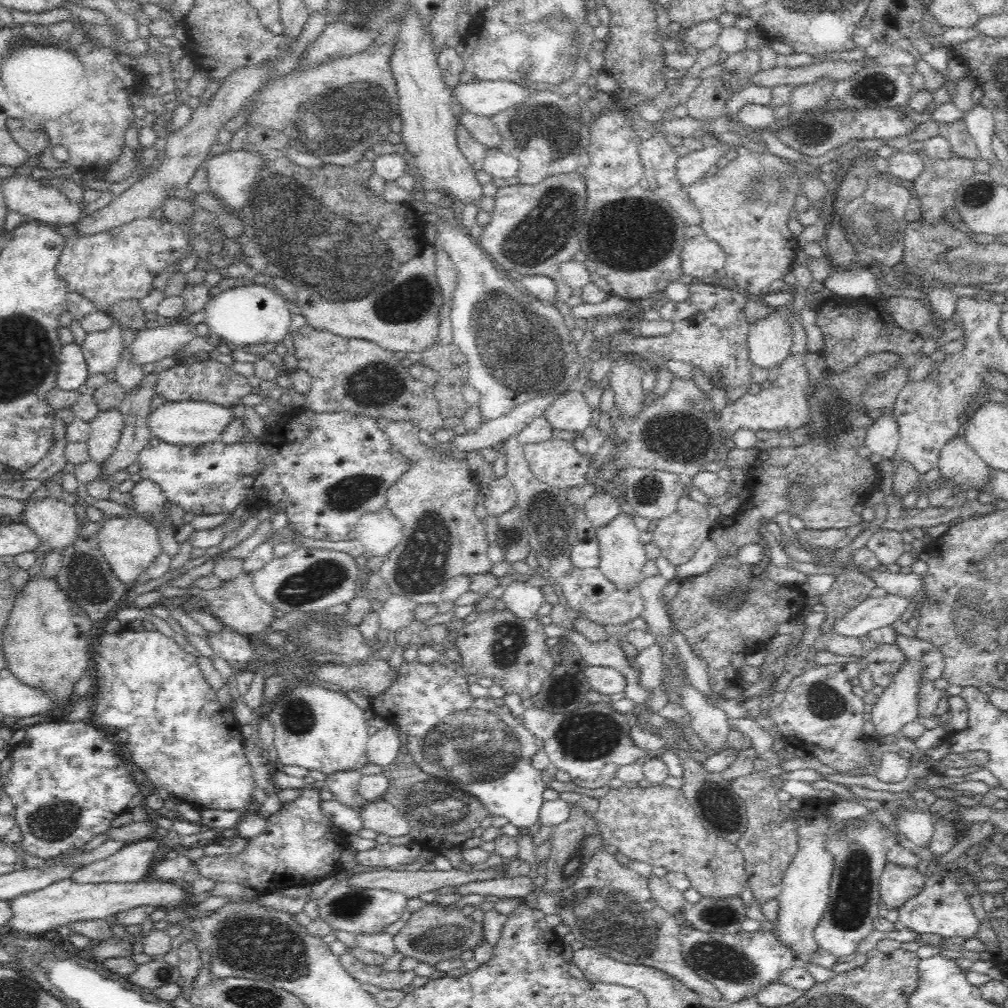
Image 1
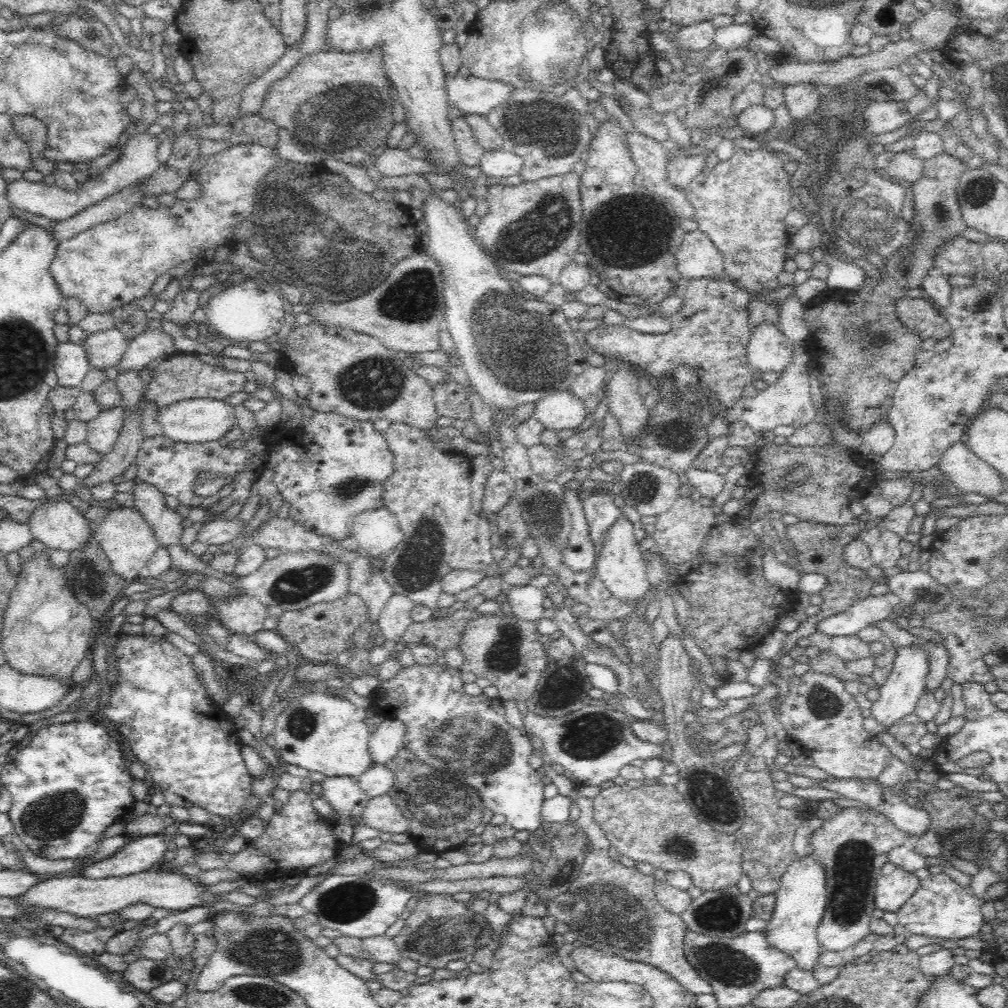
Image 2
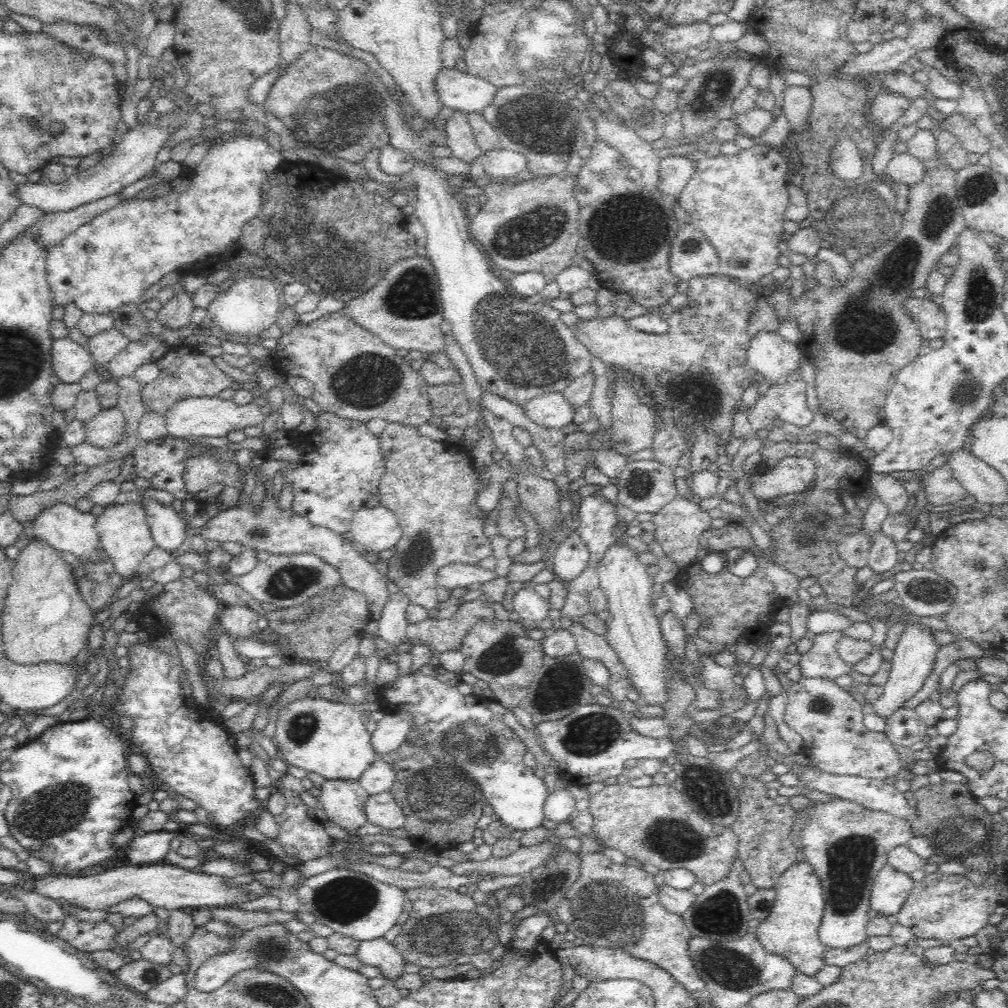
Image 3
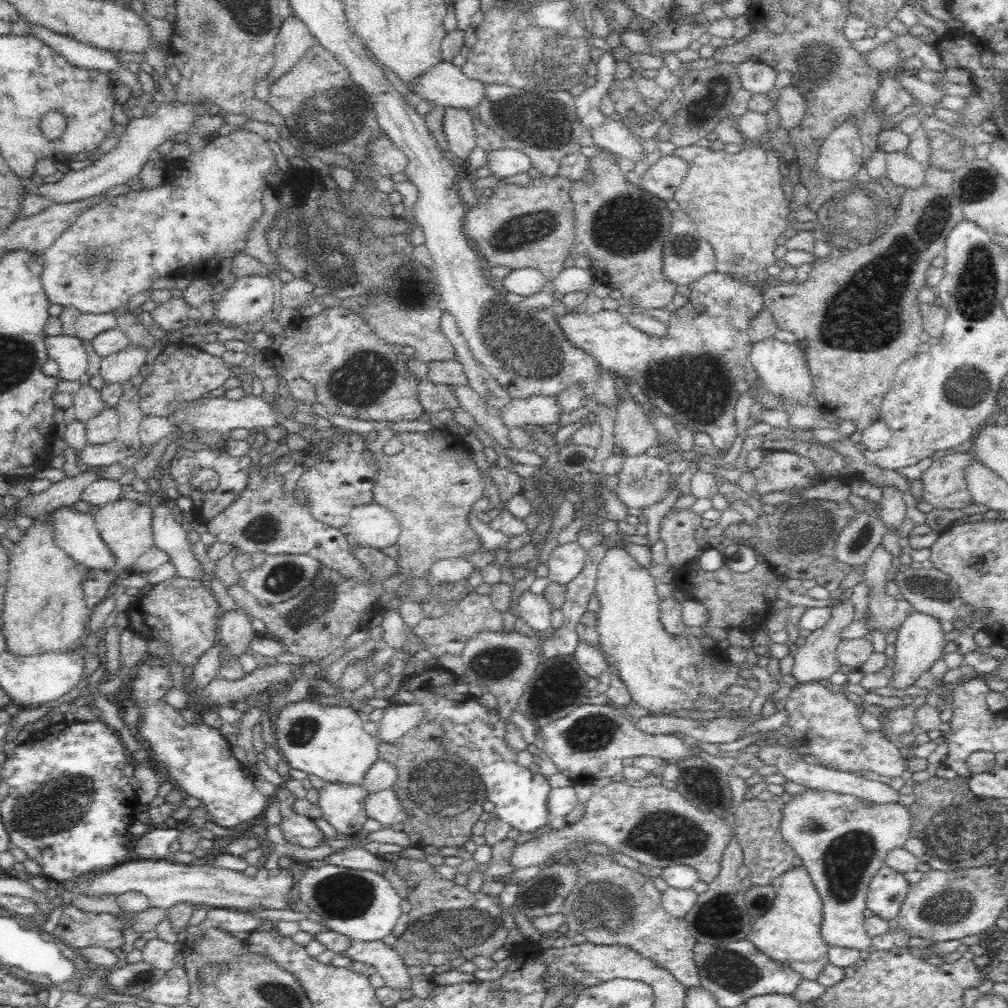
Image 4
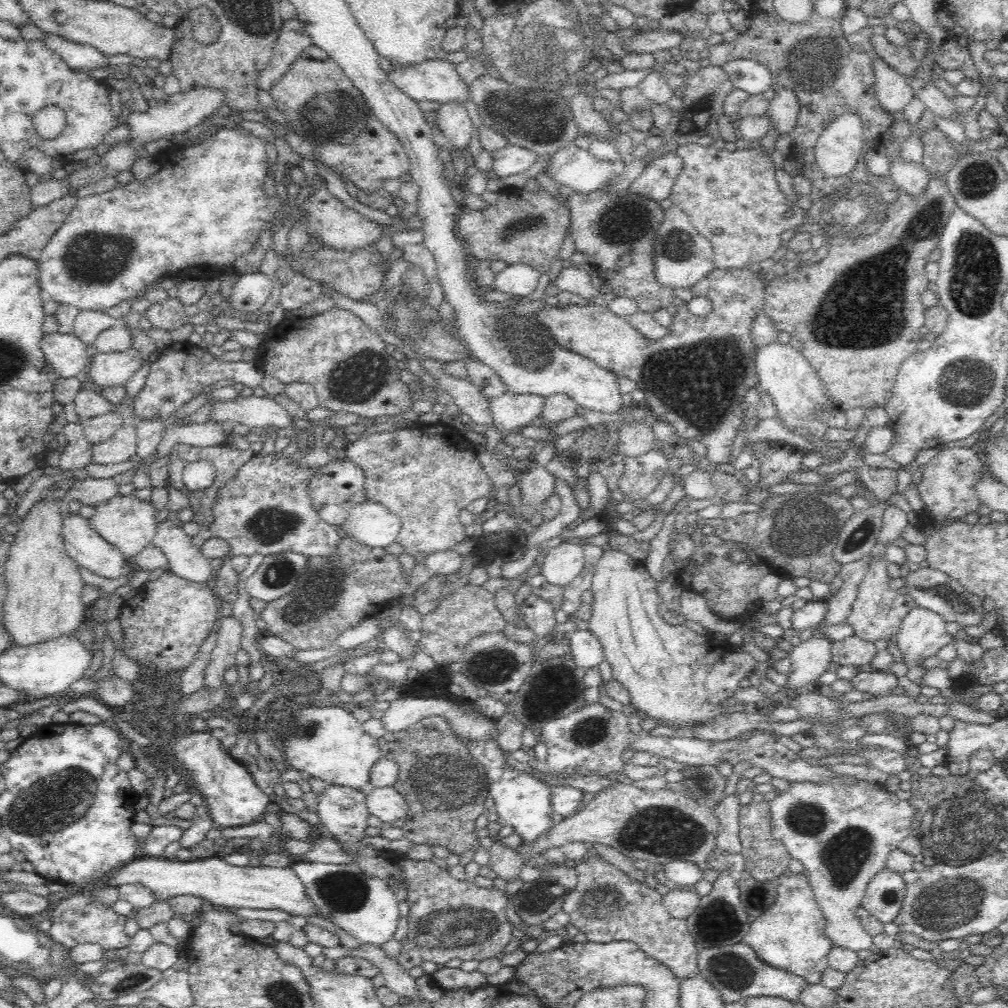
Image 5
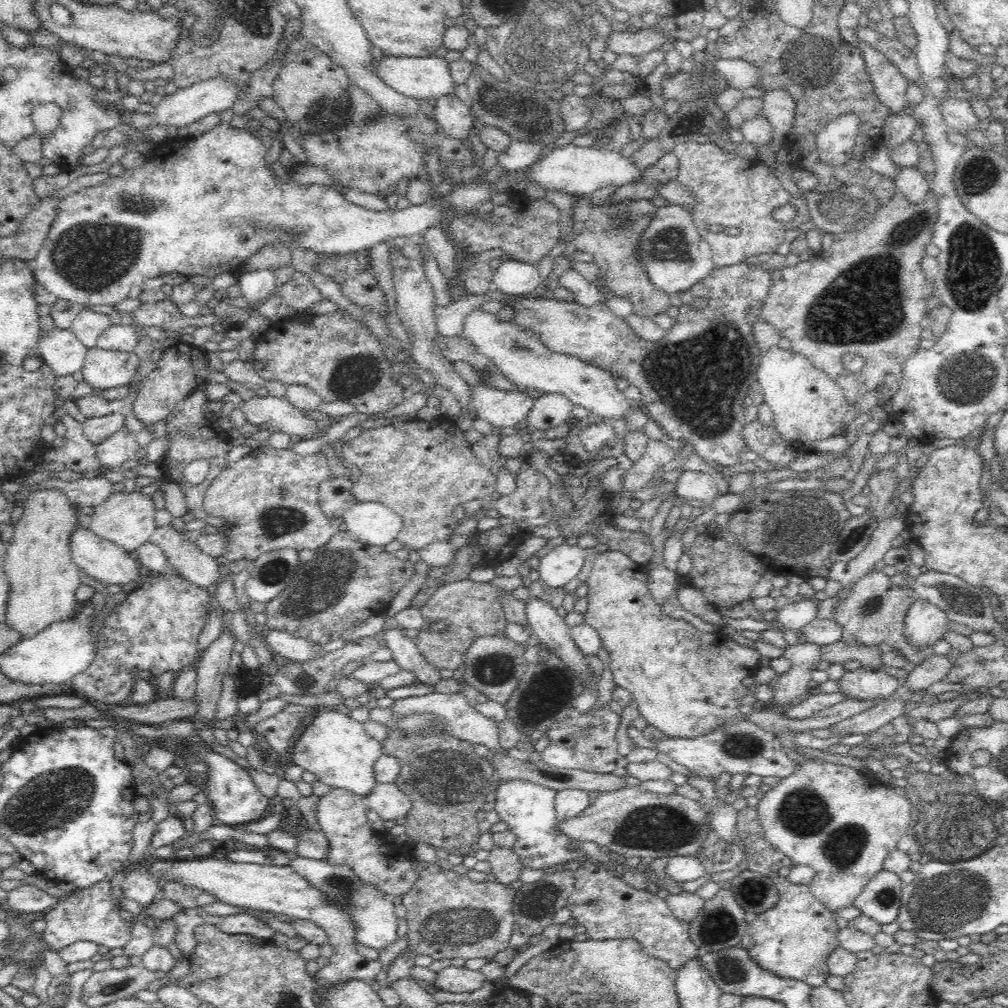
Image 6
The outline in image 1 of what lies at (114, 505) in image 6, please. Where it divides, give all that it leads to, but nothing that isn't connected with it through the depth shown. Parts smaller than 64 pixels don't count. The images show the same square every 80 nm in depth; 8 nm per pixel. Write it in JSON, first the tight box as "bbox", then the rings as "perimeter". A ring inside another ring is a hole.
{"bbox":[98,518,163,590],"perimeter":[[[106,518],[98,534],[99,550],[104,555],[116,578],[130,590],[139,574],[142,574],[152,561],[163,551],[157,531],[145,518]]]}

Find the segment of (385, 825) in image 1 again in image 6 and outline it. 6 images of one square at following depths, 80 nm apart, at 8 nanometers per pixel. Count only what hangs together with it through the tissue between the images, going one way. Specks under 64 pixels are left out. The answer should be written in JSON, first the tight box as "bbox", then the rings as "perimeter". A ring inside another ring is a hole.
{"bbox":[364,783,412,821],"perimeter":[[[375,783],[364,797],[367,808],[376,812],[384,821],[404,818],[412,804],[410,797],[407,797],[395,783]]]}

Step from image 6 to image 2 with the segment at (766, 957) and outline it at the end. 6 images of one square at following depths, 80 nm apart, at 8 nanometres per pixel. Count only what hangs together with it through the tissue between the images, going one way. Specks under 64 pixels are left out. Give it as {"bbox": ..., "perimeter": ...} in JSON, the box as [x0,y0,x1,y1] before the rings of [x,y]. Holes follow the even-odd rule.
{"bbox":[764,854,828,971],"perimeter":[[[812,854],[794,859],[774,895],[776,910],[764,931],[768,943],[777,950],[788,953],[802,970],[812,971],[822,952],[817,940],[817,929],[828,904],[826,874],[822,860],[816,859]]]}

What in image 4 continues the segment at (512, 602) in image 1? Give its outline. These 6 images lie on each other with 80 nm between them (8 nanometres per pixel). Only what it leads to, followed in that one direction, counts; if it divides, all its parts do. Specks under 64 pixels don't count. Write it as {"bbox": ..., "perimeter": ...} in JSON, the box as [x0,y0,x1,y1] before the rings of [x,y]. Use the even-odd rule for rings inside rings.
{"bbox":[515,590,553,636],"perimeter":[[[525,590],[515,602],[515,613],[534,630],[544,636],[551,630],[550,612],[553,608],[544,595]]]}

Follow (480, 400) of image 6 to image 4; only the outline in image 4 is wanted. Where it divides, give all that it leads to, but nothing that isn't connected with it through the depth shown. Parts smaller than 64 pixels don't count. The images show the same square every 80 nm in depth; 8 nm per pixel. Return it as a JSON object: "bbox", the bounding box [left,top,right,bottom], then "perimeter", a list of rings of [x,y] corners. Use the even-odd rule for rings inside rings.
{"bbox":[500,395,565,429],"perimeter":[[[540,395],[528,400],[514,400],[508,410],[500,413],[502,421],[508,429],[521,427],[528,424],[538,424],[542,427],[558,425],[565,416],[560,409],[557,396]]]}

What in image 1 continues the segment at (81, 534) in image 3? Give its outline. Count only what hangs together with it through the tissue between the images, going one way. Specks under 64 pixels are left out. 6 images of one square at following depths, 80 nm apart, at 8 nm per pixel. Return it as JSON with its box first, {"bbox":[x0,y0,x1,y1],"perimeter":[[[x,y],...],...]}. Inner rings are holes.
{"bbox":[22,496,79,552],"perimeter":[[[47,496],[24,500],[22,521],[45,545],[52,546],[57,552],[74,543],[79,532],[79,522],[73,506]]]}

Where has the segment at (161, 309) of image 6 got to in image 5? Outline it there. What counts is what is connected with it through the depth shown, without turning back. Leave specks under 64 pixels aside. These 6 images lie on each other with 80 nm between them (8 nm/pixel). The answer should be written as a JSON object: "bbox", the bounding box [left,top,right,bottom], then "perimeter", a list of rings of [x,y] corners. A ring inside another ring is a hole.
{"bbox":[144,297,190,332],"perimeter":[[[177,297],[150,305],[150,308],[144,313],[145,317],[152,323],[153,328],[168,330],[168,332],[190,322],[190,316],[184,311],[184,304]]]}

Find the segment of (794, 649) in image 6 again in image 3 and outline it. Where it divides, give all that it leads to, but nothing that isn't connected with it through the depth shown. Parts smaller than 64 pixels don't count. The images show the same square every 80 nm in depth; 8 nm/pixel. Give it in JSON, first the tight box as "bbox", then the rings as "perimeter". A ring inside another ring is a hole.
{"bbox":[799,631,851,680],"perimeter":[[[830,631],[817,634],[813,638],[811,650],[800,658],[799,665],[803,677],[818,676],[835,680],[842,676],[850,676],[851,666],[843,662],[836,650],[836,642],[842,635]]]}

